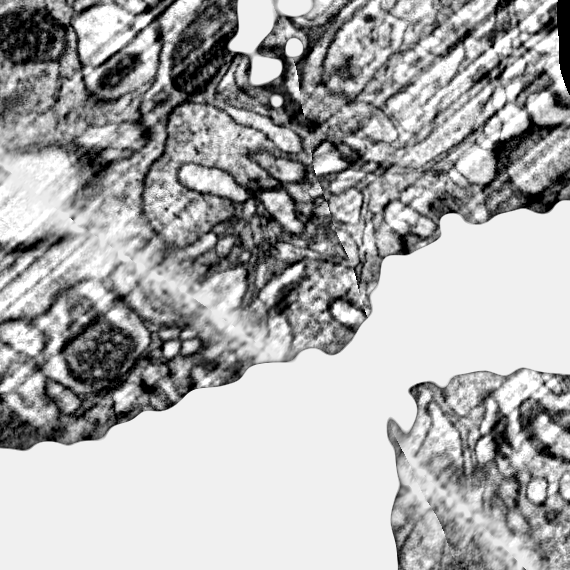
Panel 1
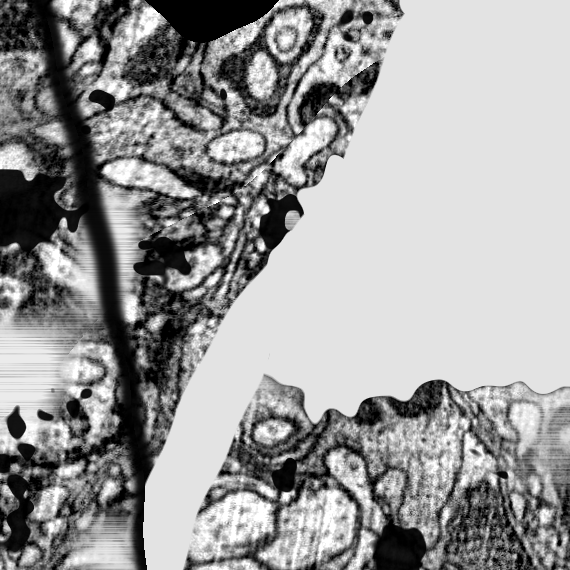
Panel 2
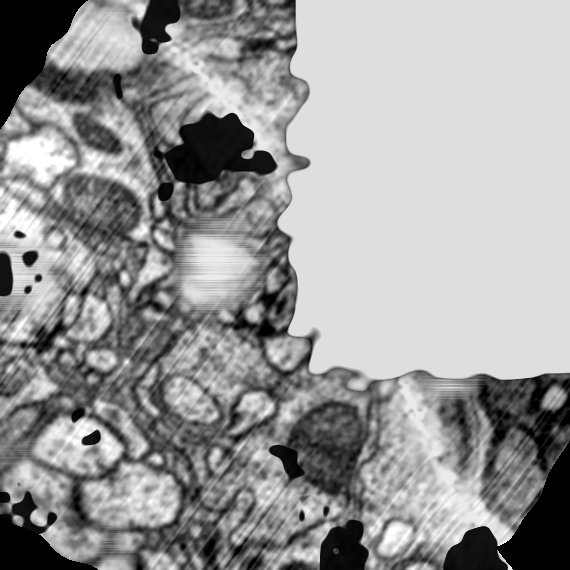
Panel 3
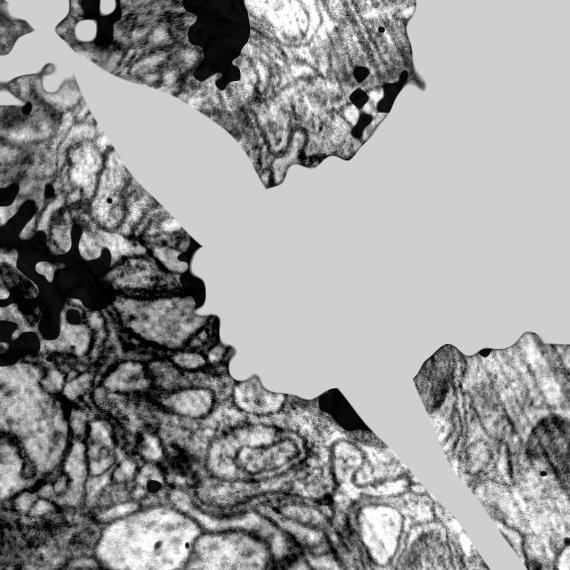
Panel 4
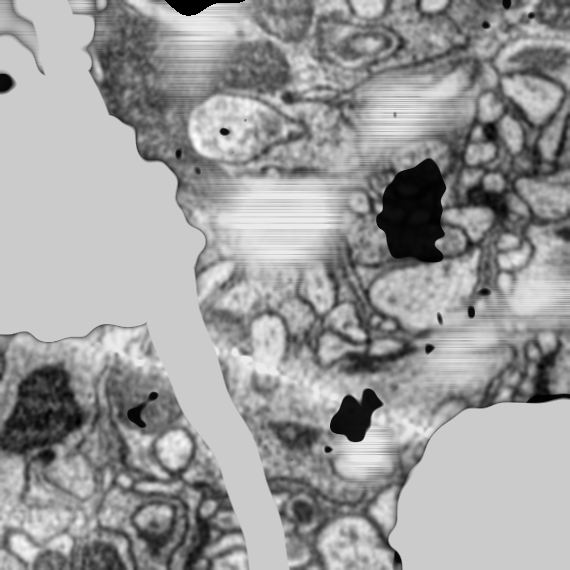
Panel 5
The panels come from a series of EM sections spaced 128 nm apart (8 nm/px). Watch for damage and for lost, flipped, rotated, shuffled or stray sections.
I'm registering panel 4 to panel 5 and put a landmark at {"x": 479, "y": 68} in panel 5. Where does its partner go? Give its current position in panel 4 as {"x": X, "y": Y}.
{"x": 137, "y": 50}

